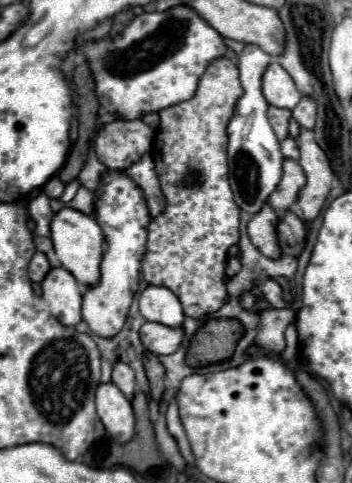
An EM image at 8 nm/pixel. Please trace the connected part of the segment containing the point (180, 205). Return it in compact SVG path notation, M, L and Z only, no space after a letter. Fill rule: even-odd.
M222 57L216 59L200 79L198 91L190 101L172 105L160 111L160 127L154 135L154 149L150 151L156 173L160 179L162 195L166 197L166 209L158 217L150 219L146 231L146 253L142 255L140 275L150 285L168 287L182 303L182 311L186 317L204 319L216 313L226 299L226 285L224 285L224 265L228 249L238 243L240 239L240 209L232 199L232 189L228 183L228 161L226 161L226 147L228 135L226 127L232 119L232 109L240 99L240 79L236 65Z

